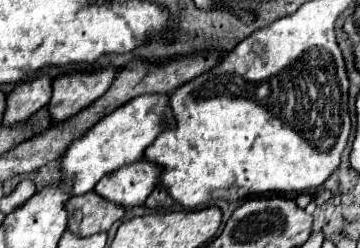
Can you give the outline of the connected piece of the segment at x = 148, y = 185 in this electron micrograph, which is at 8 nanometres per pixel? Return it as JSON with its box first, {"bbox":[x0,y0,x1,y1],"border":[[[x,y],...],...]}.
{"bbox":[94,161,158,207],"border":[[[136,161],[102,177],[94,191],[120,207],[134,207],[146,201],[158,185],[158,175],[158,165],[150,161]]]}

